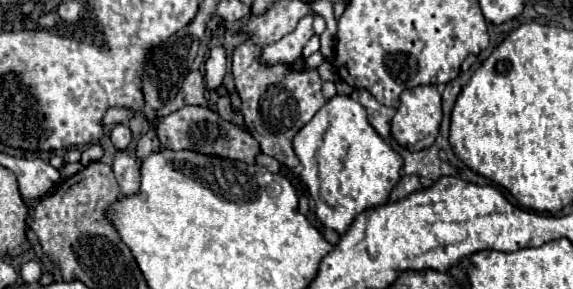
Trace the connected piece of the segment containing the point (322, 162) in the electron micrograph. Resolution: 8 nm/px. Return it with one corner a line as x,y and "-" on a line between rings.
336,95
294,137
294,151
302,163
300,177
316,203
318,219
344,233
356,215
368,207
384,205
400,179
402,157
368,123
366,109
346,95

